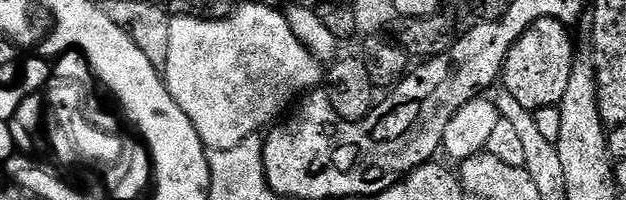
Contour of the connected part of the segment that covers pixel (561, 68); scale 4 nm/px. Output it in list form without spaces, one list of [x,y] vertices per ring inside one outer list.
[[[539,18],[526,32],[511,46],[505,59],[505,67],[501,69],[503,87],[511,93],[524,108],[536,110],[543,107],[558,107],[567,90],[567,82],[571,82],[571,70],[575,59],[573,52],[573,36],[570,29],[563,22],[555,18]]]

